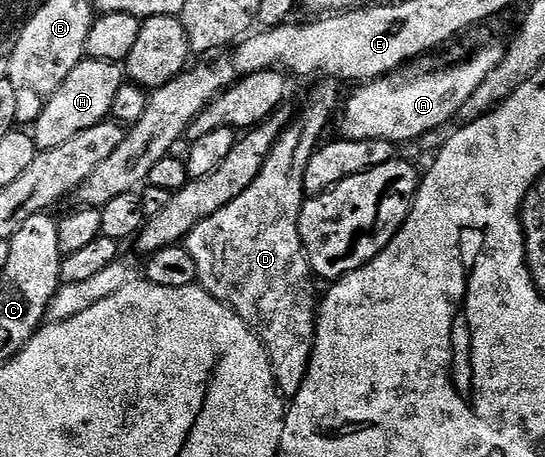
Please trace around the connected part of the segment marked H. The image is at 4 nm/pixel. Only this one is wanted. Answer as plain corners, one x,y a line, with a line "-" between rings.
85,58
83,63
76,66
74,73
66,77
62,86
48,98
42,113
36,118
34,138
37,148
40,151
52,151
78,133
105,122
111,116
114,93
118,93
121,82
122,71
117,64
100,63
96,59

